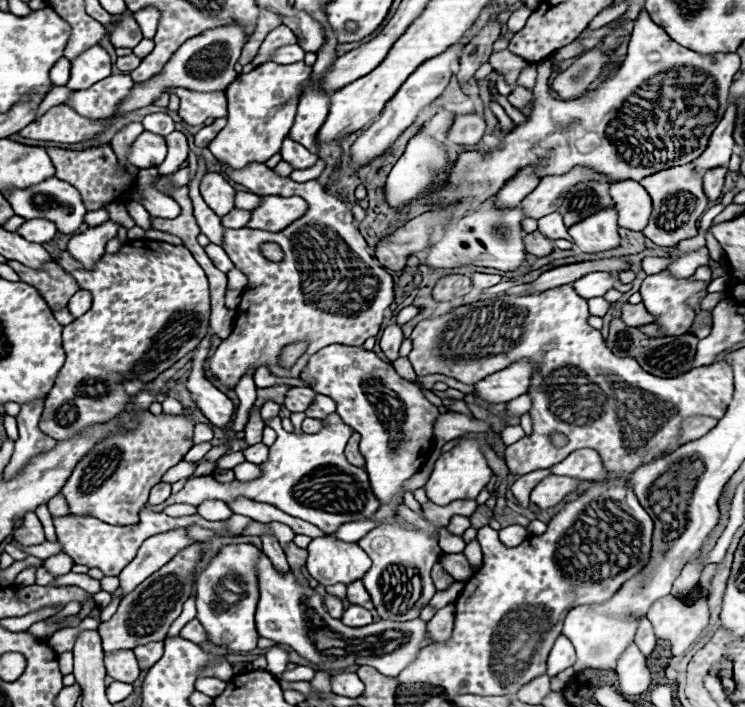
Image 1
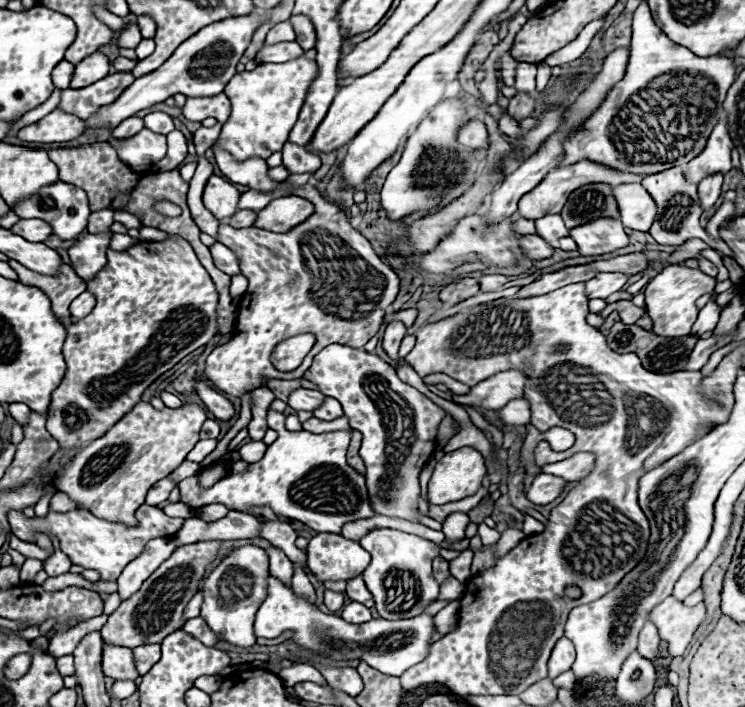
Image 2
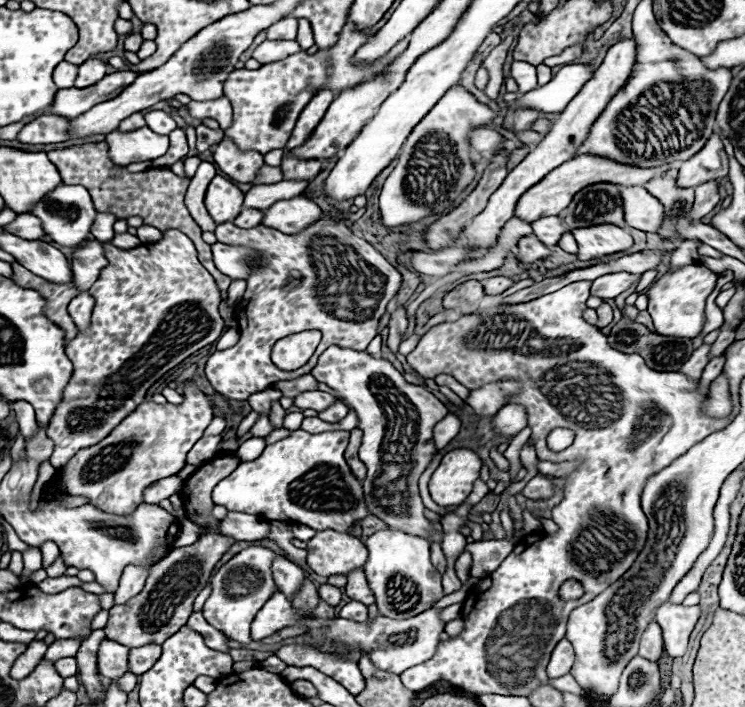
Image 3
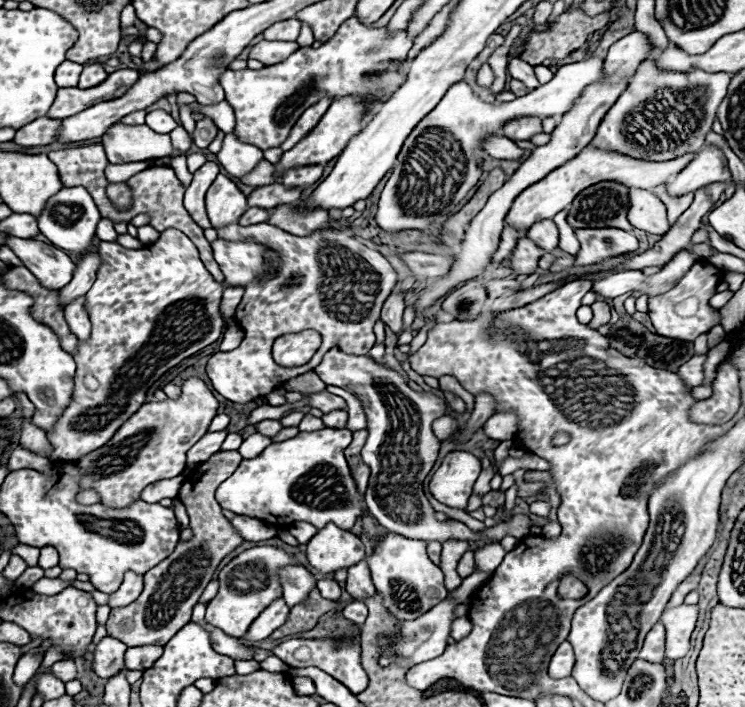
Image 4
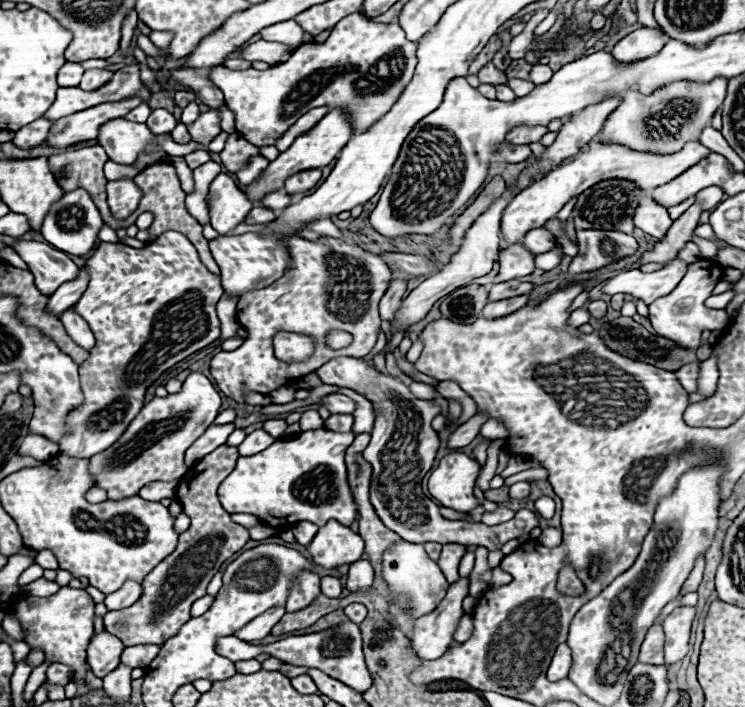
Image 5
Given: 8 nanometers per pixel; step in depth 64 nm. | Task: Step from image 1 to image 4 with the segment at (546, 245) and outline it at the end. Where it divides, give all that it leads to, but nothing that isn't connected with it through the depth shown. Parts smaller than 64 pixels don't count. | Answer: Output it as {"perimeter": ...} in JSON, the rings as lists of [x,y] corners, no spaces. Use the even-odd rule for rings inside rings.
{"perimeter":[[[520,238],[512,256],[508,258],[512,264],[512,278],[518,274],[532,274],[538,268],[538,260],[544,256],[546,252],[538,246],[534,246],[534,242],[530,242],[530,238]]]}

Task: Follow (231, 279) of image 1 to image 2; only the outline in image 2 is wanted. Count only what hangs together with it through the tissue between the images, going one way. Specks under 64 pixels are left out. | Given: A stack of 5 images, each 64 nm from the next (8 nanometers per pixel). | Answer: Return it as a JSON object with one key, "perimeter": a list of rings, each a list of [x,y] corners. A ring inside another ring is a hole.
{"perimeter":[[[234,274],[232,276],[232,284],[230,284],[230,296],[242,296],[246,292],[248,280],[242,274]]]}

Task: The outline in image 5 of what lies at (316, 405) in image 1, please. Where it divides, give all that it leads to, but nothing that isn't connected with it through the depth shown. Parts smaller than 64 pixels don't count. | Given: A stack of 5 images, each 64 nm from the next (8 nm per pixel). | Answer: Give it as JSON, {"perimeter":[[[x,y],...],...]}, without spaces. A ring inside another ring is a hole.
{"perimeter":[[[332,414],[330,418],[324,420],[324,426],[328,430],[336,430],[336,432],[352,432],[352,416],[350,414]]]}

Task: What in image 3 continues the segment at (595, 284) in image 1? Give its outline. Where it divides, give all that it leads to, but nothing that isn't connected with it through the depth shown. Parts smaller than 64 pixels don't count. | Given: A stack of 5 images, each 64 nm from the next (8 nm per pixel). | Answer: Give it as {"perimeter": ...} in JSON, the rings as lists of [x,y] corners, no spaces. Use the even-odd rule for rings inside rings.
{"perimeter":[[[614,272],[614,274],[604,274],[600,278],[596,278],[590,286],[590,294],[598,296],[602,300],[608,298],[616,298],[620,292],[624,292],[628,286],[632,286],[634,282],[638,282],[640,276],[628,274],[628,272]]]}

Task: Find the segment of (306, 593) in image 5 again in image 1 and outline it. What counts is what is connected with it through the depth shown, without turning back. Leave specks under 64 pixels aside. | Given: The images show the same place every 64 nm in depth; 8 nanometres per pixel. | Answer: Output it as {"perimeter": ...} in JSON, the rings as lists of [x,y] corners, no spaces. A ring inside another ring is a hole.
{"perimeter":[[[262,534],[260,538],[262,538],[262,544],[264,544],[264,546],[262,546],[262,552],[274,562],[274,568],[280,570],[280,572],[288,572],[290,566],[288,566],[288,562],[286,562],[284,550],[282,550],[282,546],[278,544],[278,540],[276,540],[272,534]]]}

